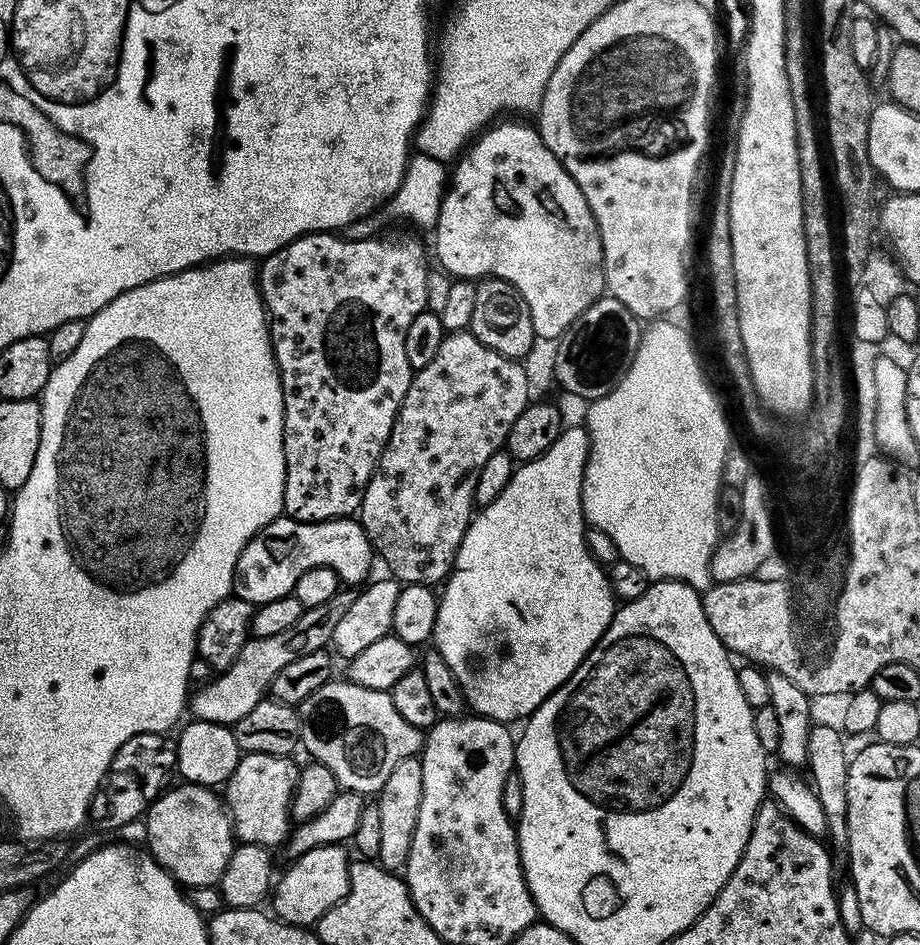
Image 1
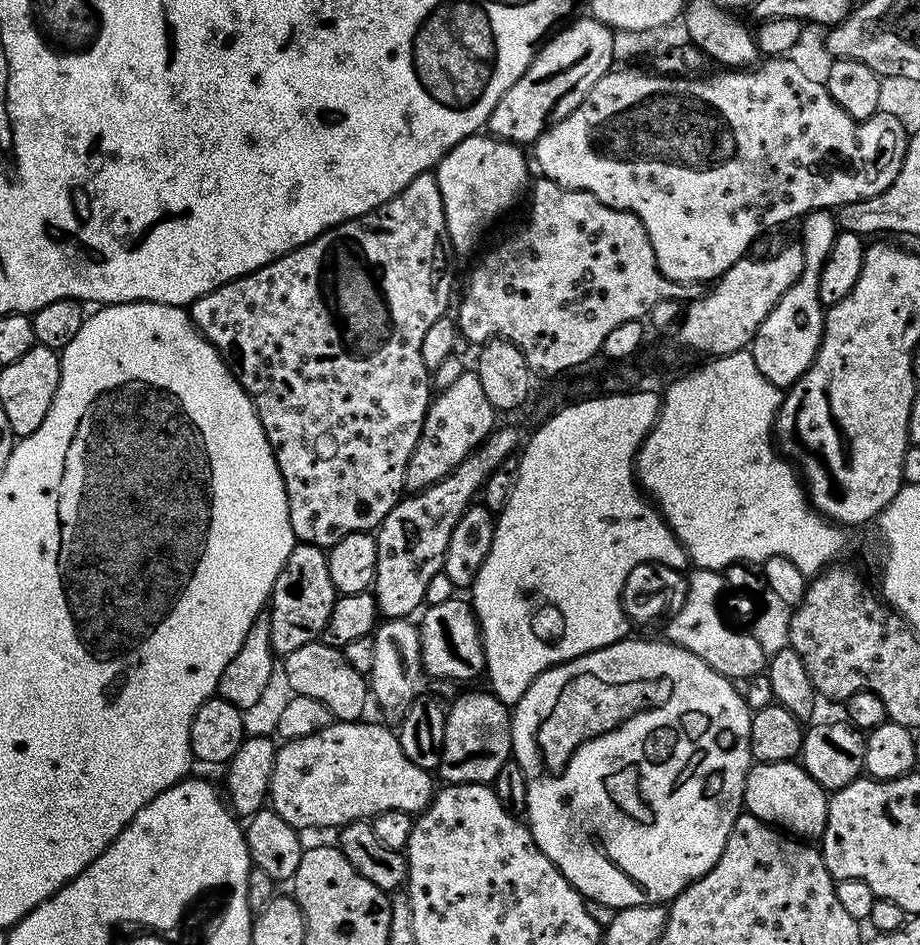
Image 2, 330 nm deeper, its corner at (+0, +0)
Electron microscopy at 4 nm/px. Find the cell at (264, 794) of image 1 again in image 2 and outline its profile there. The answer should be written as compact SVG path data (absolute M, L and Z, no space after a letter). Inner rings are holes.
M336 720L318 734L277 747L268 800L290 826L339 830L355 820L371 821L386 810L419 814L427 808L434 795L433 773L406 758L399 735L387 723L364 723Z

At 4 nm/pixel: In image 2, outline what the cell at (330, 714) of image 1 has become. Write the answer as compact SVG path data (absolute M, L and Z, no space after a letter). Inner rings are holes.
M323 642L298 646L298 650L283 657L282 664L291 691L297 696L318 698L322 706L332 711L336 720L360 720L364 707L369 707L370 693L365 673L351 668L339 648L331 648Z

